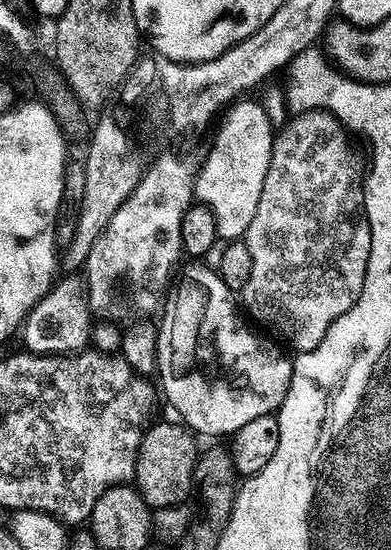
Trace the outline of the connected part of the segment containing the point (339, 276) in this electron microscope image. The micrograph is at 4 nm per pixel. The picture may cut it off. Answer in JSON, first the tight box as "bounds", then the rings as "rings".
{"bounds":[240,109,372,352],"rings":[[[325,109],[299,112],[283,132],[274,136],[268,177],[264,177],[264,189],[260,189],[260,205],[256,205],[256,217],[252,217],[252,225],[248,225],[244,236],[248,253],[252,253],[252,277],[248,277],[248,285],[240,292],[245,314],[247,311],[255,324],[271,327],[275,336],[283,335],[295,352],[316,349],[332,321],[356,305],[364,289],[364,273],[372,249],[362,192],[364,175],[361,170],[358,172],[358,163],[346,141],[346,129]]]}

